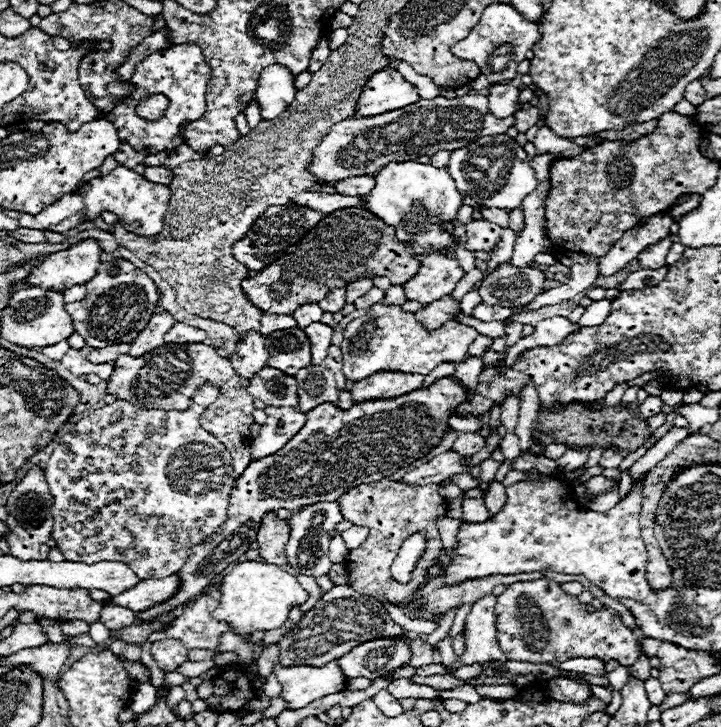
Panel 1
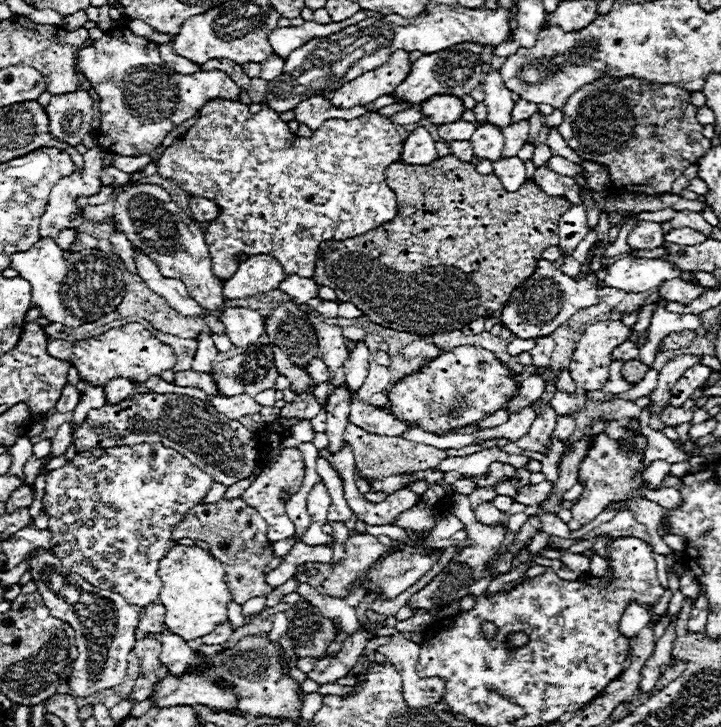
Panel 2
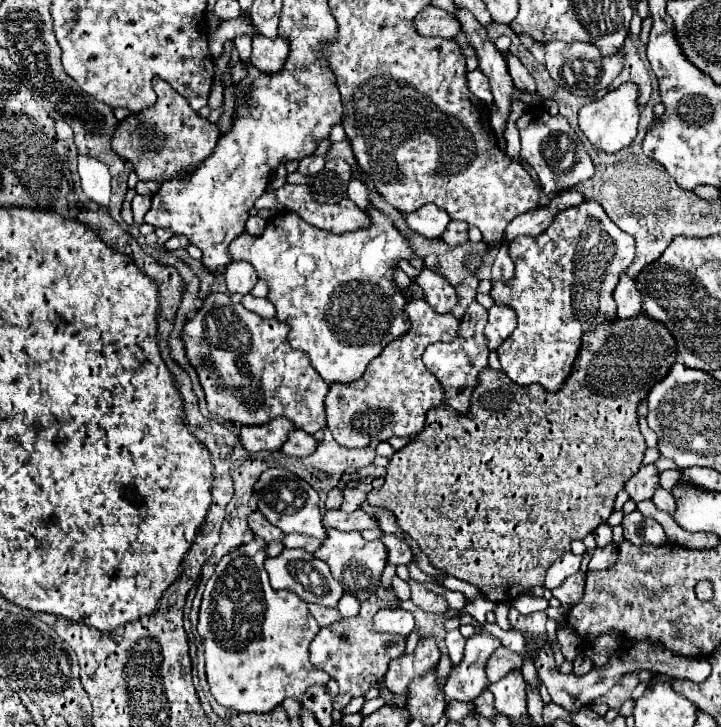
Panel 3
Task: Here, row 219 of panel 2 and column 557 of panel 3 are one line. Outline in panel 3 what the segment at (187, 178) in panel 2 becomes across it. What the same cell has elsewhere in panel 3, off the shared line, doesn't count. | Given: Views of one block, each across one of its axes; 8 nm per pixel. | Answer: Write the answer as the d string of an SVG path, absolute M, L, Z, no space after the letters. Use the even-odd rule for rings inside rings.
M592 200L560 212L552 226L540 236L522 236L518 238L518 244L510 244L510 258L516 264L516 276L508 284L494 282L490 292L496 304L508 304L518 314L516 330L496 350L502 370L508 374L508 378L516 384L540 384L548 392L558 392L572 372L584 332L618 318L612 292L620 276L632 264L634 256L636 244L632 236L622 232L608 218L604 208Z

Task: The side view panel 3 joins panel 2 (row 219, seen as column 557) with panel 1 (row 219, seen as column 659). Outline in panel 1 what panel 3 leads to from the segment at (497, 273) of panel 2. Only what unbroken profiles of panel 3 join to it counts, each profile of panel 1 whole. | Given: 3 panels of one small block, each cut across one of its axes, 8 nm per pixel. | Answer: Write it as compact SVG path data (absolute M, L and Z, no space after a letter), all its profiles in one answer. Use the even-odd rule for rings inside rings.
M340 208L324 216L286 258L278 258L266 270L244 280L244 294L262 312L294 314L298 306L320 302L330 290L344 288L360 276L386 276L392 286L404 286L420 270L416 254L408 252L408 244L398 242L392 226L376 218L364 208Z

